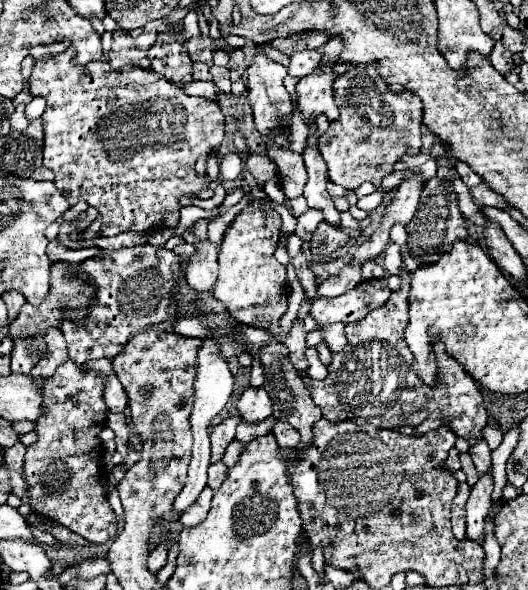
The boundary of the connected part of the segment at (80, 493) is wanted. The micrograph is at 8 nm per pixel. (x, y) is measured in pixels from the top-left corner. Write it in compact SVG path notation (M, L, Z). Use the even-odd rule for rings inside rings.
M68 360L66 364L58 366L56 372L50 376L50 384L46 384L46 410L48 414L38 418L36 432L38 440L28 446L26 460L22 466L22 476L28 482L26 496L28 504L34 514L46 516L68 530L84 536L90 542L104 544L110 542L118 534L118 522L116 514L110 508L104 480L106 472L102 468L102 440L100 432L106 422L106 404L102 404L102 380L94 376L94 372L82 374L78 372L78 366Z

